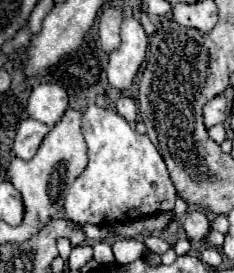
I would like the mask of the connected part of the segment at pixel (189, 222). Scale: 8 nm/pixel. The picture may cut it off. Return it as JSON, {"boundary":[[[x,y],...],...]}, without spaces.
{"boundary":[[[196,210],[196,212],[190,212],[190,214],[182,220],[182,226],[184,226],[188,238],[190,238],[192,242],[198,242],[198,240],[202,240],[202,238],[208,234],[208,230],[210,230],[210,220],[206,218],[204,212],[198,212],[198,210]]]}

